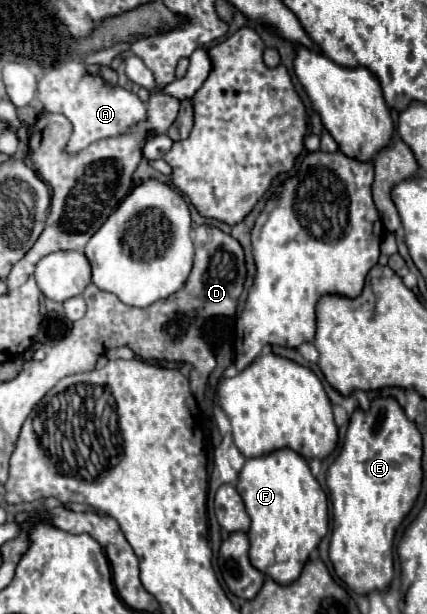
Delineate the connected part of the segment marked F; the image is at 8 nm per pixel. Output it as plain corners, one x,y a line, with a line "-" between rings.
289,447
249,457
239,473
237,491
251,517
247,531
251,565
271,575
277,583
295,581
329,529
327,495
311,475
307,459

